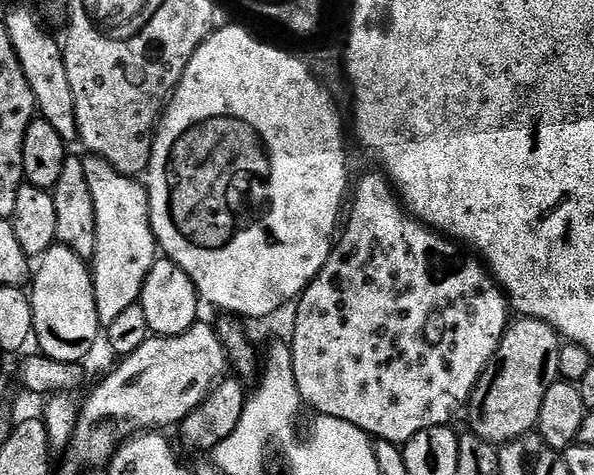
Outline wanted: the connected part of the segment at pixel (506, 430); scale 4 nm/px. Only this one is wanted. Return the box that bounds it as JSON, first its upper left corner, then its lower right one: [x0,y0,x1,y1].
[469,317,561,445]

